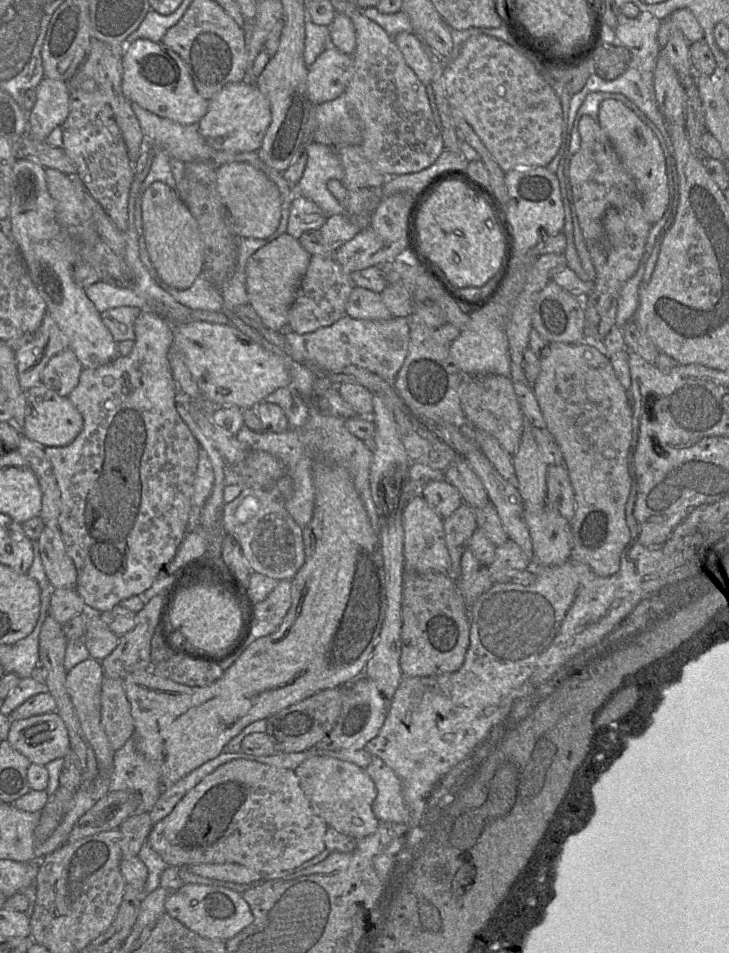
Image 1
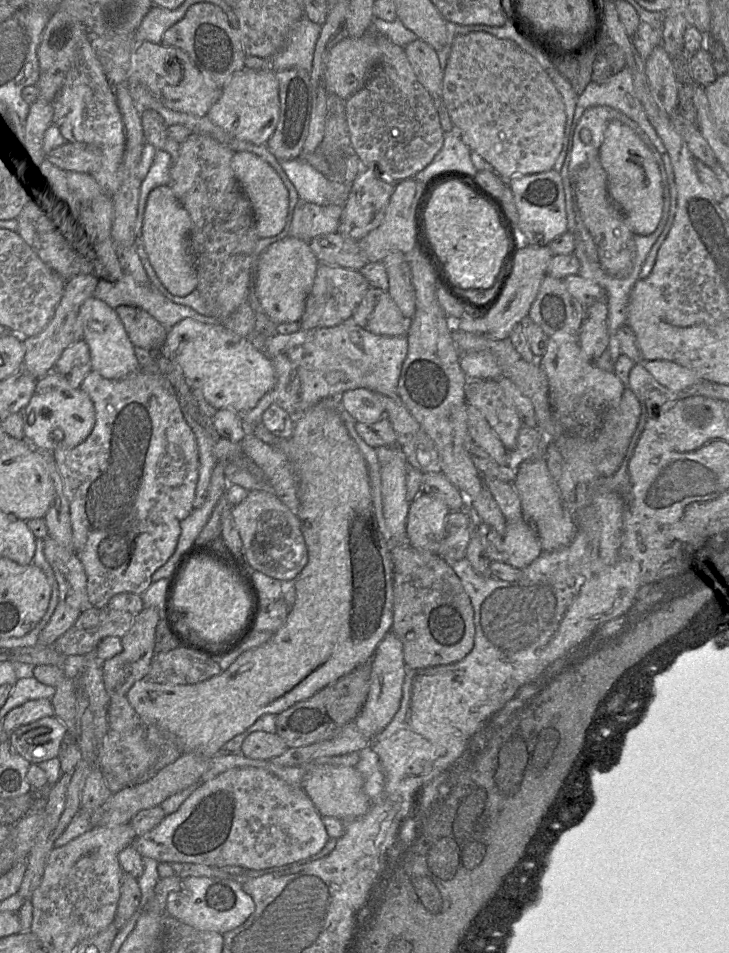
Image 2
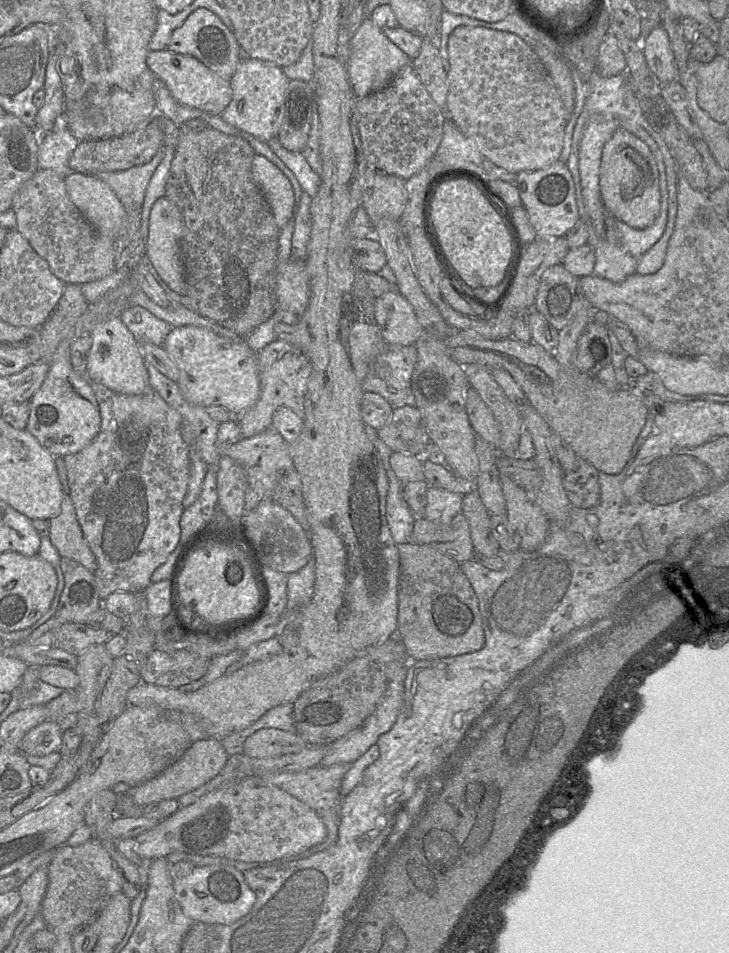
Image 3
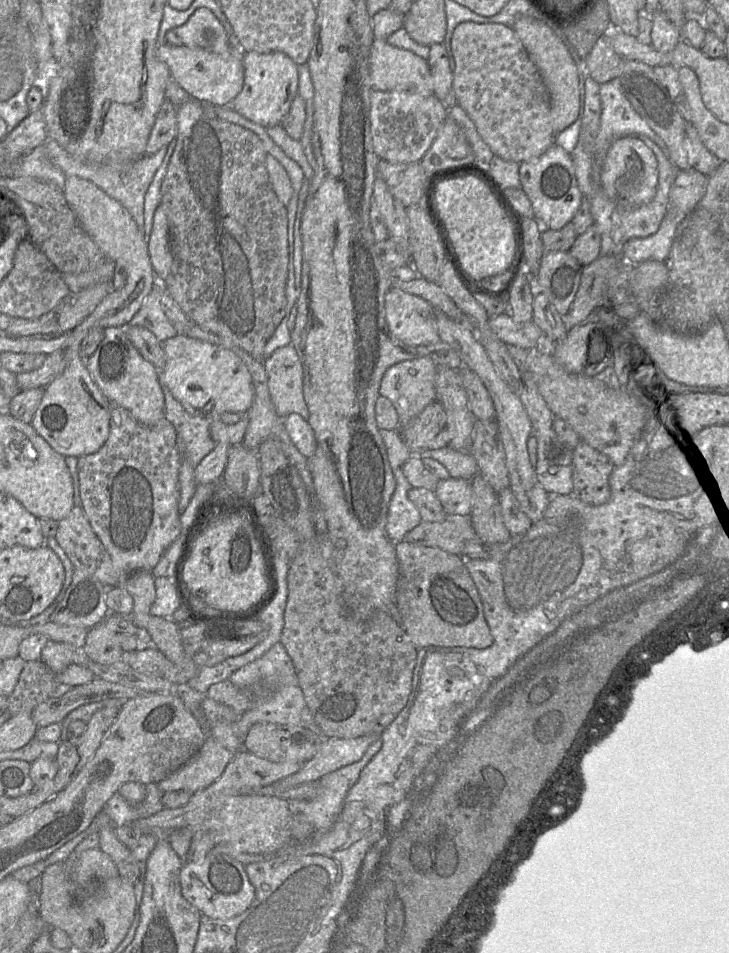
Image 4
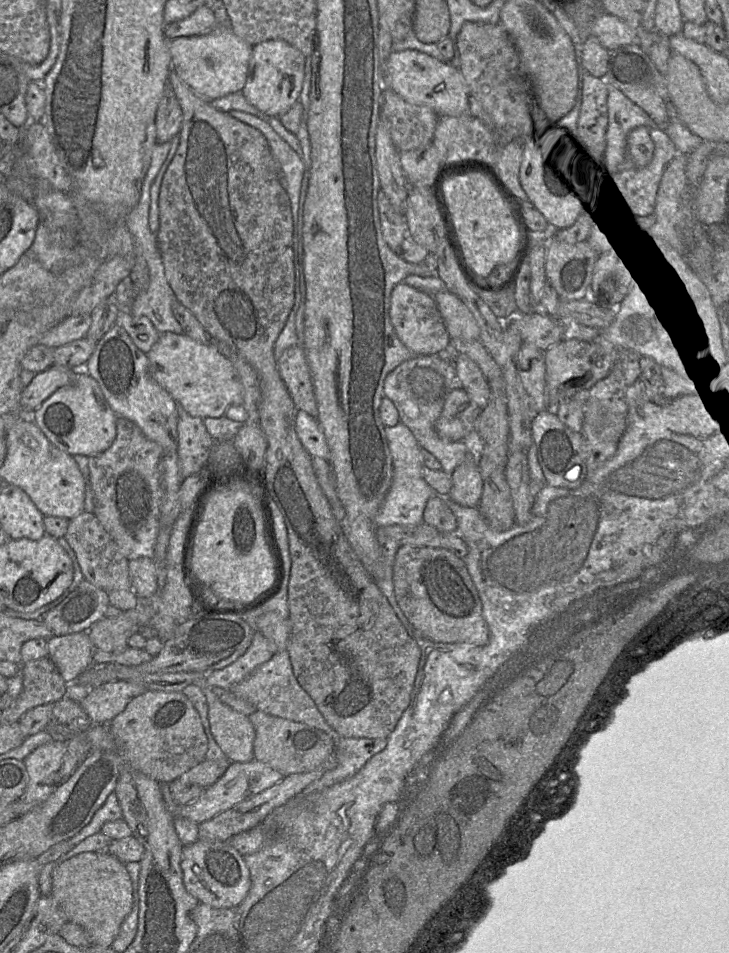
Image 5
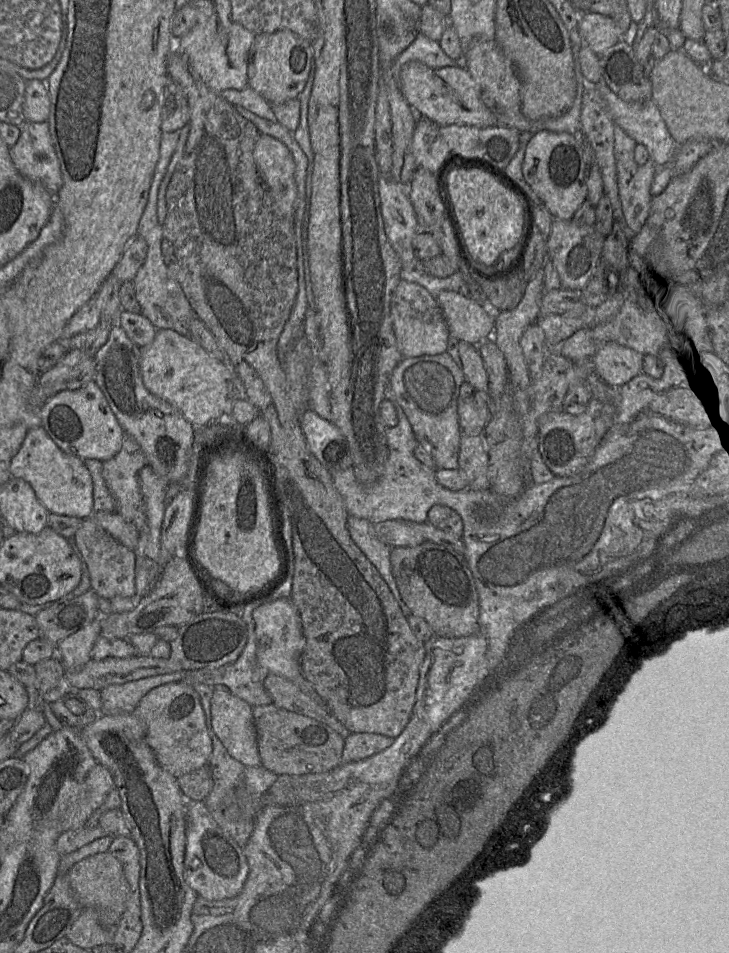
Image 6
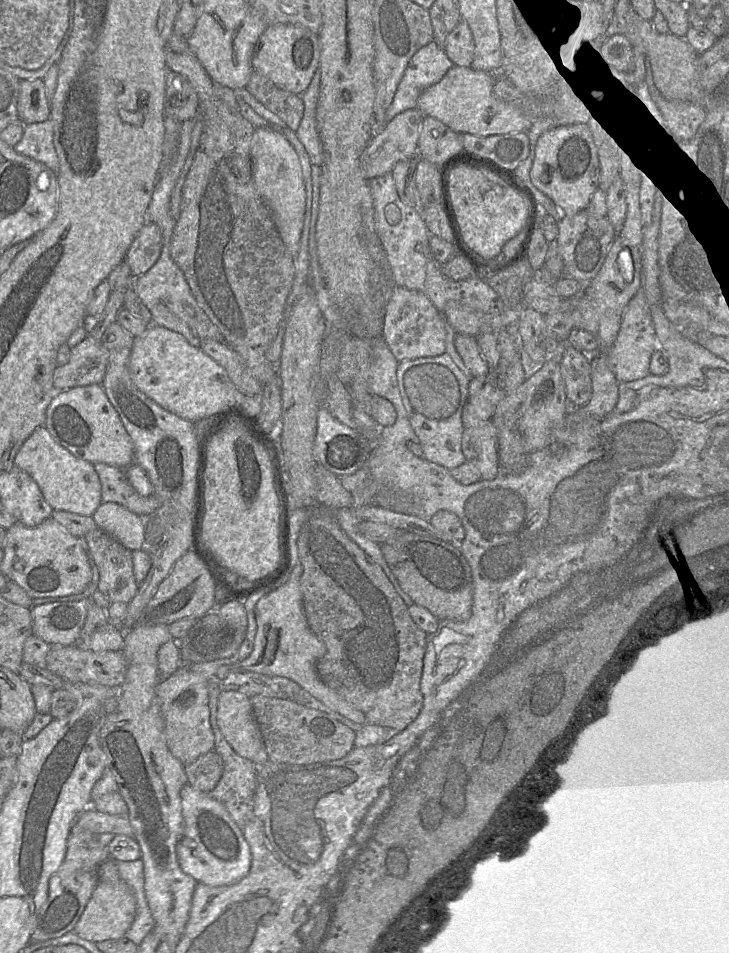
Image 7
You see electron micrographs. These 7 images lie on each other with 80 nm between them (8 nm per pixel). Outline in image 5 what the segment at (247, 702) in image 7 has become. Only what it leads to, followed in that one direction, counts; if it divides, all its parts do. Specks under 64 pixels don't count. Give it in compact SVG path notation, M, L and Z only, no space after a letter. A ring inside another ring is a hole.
M208 687L208 689L204 688L204 692L209 706L208 718L211 732L226 757L231 762L252 761L255 758L253 752L255 730L249 716L244 715L223 703L214 693L213 687Z

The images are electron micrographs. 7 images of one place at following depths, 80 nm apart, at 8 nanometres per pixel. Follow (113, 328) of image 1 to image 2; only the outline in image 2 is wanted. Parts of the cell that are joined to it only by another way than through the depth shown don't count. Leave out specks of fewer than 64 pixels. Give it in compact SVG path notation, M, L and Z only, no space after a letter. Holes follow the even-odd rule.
M118 306L113 310L122 322L134 347L150 352L163 350L168 328L139 307Z

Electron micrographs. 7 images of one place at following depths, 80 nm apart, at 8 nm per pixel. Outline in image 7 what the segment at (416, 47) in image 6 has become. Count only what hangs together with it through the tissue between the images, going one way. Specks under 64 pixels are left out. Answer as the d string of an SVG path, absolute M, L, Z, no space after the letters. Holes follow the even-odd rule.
M435 40L421 47L410 59L386 110L384 121L387 123L397 114L416 108L420 94L439 82L453 65Z

